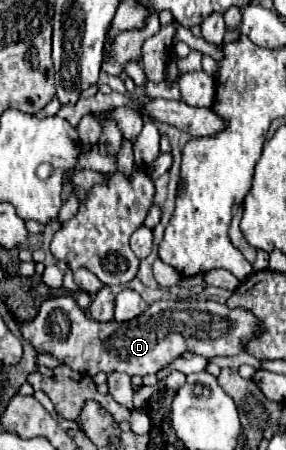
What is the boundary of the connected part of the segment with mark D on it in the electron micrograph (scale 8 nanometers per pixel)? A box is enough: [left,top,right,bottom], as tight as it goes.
[20,296,260,376]

